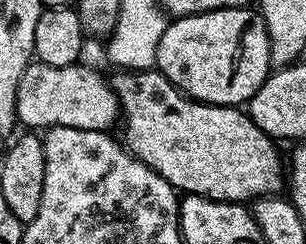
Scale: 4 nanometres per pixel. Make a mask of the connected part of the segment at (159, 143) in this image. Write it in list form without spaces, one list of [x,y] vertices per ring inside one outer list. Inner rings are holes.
[[[158,69],[145,71],[116,70],[109,82],[119,99],[121,112],[122,142],[128,151],[140,159],[146,167],[153,169],[176,192],[200,195],[216,199],[219,203],[242,203],[263,198],[265,195],[278,196],[285,187],[285,159],[279,156],[276,140],[251,120],[246,110],[238,106],[216,107],[189,99],[170,83]]]

